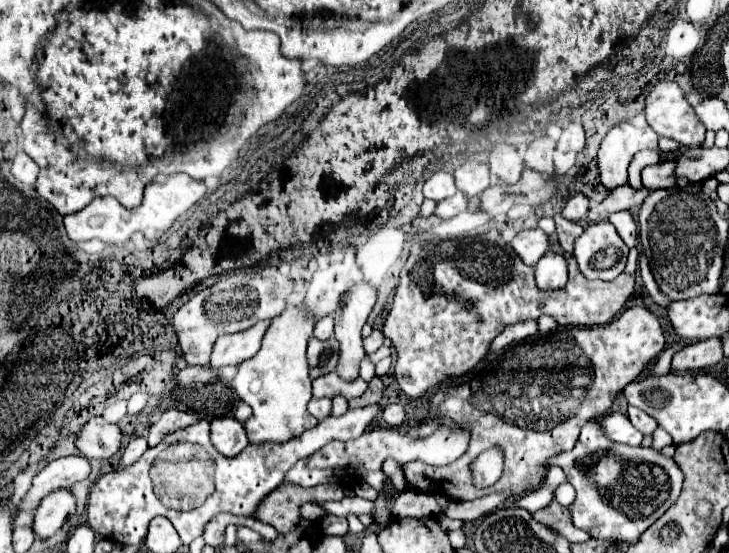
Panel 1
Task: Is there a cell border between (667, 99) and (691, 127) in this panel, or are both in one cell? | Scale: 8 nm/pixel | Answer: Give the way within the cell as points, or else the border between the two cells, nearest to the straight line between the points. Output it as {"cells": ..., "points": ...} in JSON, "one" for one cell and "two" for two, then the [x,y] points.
{"cells":"one","points":[[683,121]]}

